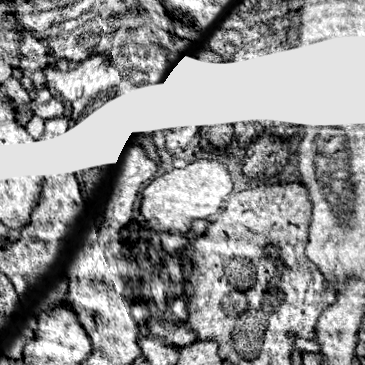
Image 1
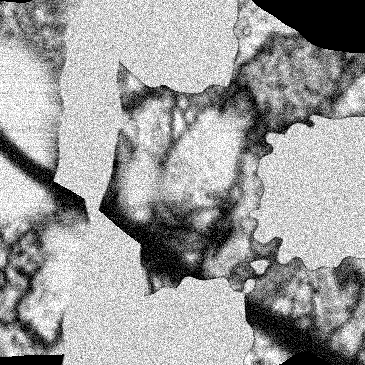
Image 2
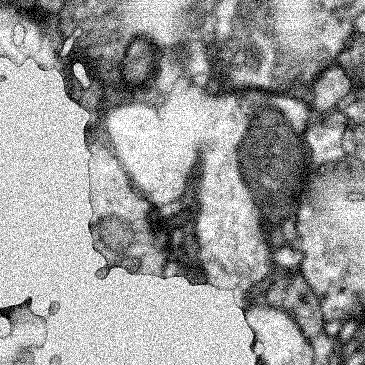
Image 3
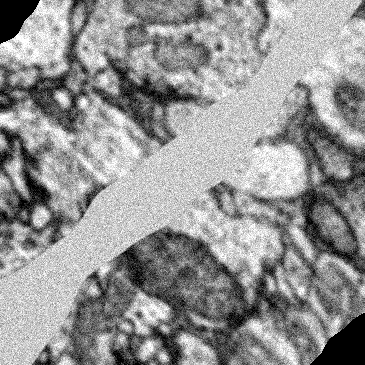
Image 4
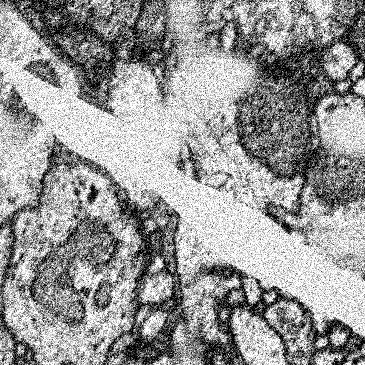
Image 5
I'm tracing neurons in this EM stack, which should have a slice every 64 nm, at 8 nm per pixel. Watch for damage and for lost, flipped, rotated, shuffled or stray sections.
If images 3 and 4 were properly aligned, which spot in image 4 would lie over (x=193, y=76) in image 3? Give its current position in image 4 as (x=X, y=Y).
(x=285, y=258)

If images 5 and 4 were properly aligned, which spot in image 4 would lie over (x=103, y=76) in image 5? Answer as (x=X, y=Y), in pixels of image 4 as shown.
(x=322, y=155)

